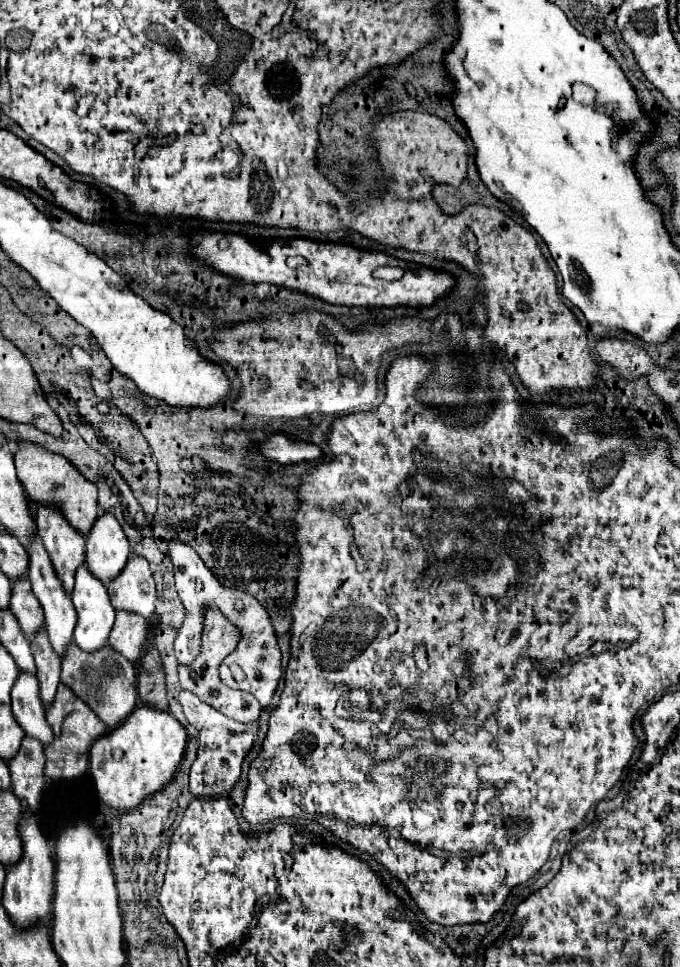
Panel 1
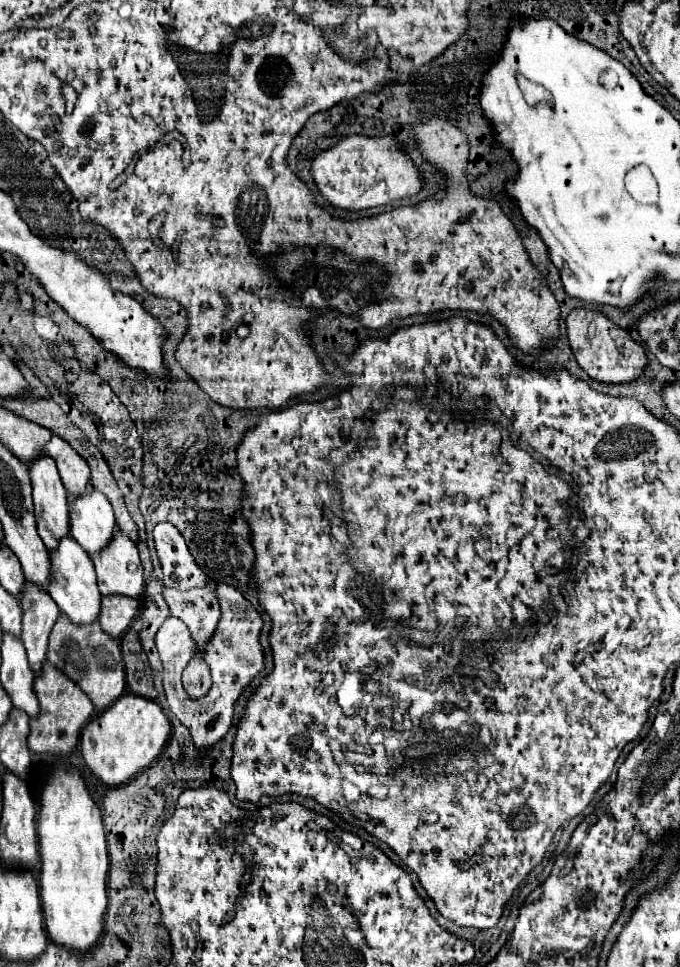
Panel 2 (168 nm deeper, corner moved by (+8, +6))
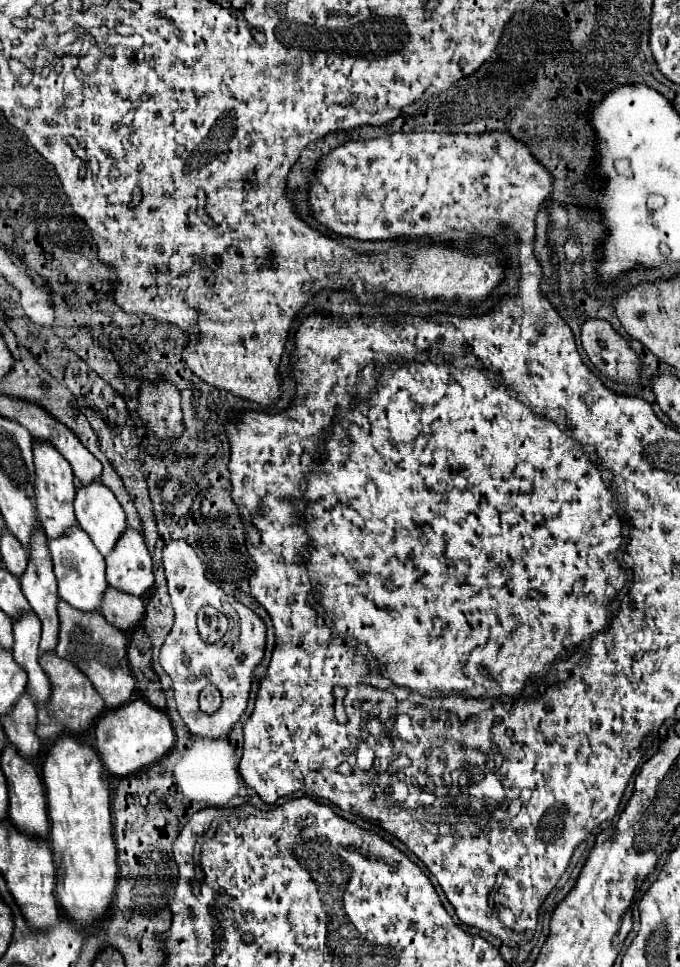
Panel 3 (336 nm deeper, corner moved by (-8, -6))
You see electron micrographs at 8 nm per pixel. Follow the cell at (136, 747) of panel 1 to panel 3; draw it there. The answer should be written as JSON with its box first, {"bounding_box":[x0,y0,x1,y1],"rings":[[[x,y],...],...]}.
{"bounding_box":[96,699,174,777],"rings":[[[134,699],[118,709],[110,709],[96,721],[96,745],[104,767],[118,775],[128,777],[140,769],[160,761],[174,747],[174,731],[168,715],[144,699]]]}

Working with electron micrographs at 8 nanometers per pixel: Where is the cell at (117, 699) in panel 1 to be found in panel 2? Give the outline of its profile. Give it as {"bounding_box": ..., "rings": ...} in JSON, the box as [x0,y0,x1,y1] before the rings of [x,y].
{"bounding_box":[48,615,126,711],"rings":[[[60,615],[50,633],[48,661],[66,673],[88,695],[96,711],[106,711],[124,693],[126,675],[120,645],[100,629],[98,621],[90,625],[74,625],[64,615]]]}

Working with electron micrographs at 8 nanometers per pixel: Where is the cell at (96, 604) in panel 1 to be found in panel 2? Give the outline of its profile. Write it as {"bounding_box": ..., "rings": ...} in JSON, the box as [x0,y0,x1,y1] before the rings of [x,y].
{"bounding_box":[50,537,102,625],"rings":[[[64,537],[58,545],[58,549],[50,551],[52,559],[52,583],[50,583],[50,597],[60,607],[60,613],[66,615],[76,625],[88,625],[98,621],[100,617],[100,603],[102,595],[96,585],[96,573],[94,563],[88,557],[88,553],[70,537]]]}

